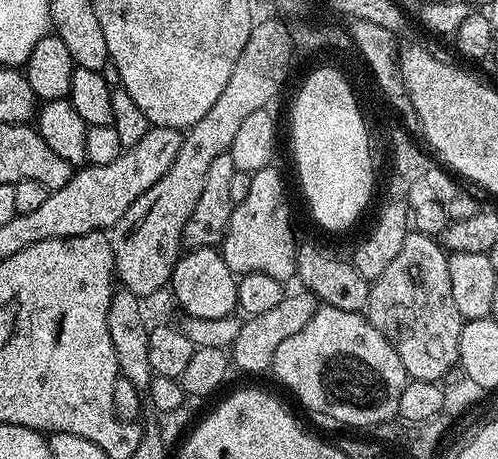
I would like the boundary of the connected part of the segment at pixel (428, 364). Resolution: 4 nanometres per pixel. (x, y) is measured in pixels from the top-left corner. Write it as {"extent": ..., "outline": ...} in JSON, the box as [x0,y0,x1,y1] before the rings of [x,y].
{"extent":[365,232,462,383],"outline":[[[417,232],[407,233],[404,248],[380,276],[373,279],[370,298],[366,301],[365,317],[396,348],[396,356],[400,356],[400,364],[404,364],[407,375],[415,382],[441,383],[453,365],[458,364],[460,352],[460,332],[462,318],[452,300],[452,285],[449,279],[449,260],[445,249],[431,235]]]}

